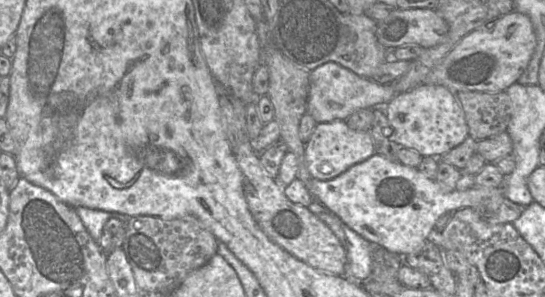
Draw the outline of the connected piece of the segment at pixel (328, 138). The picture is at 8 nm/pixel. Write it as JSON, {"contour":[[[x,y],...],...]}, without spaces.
{"contour":[[[334,120],[317,123],[305,144],[304,153],[310,175],[316,180],[328,181],[373,156],[375,147],[370,132],[355,131],[347,125],[346,121]]]}

